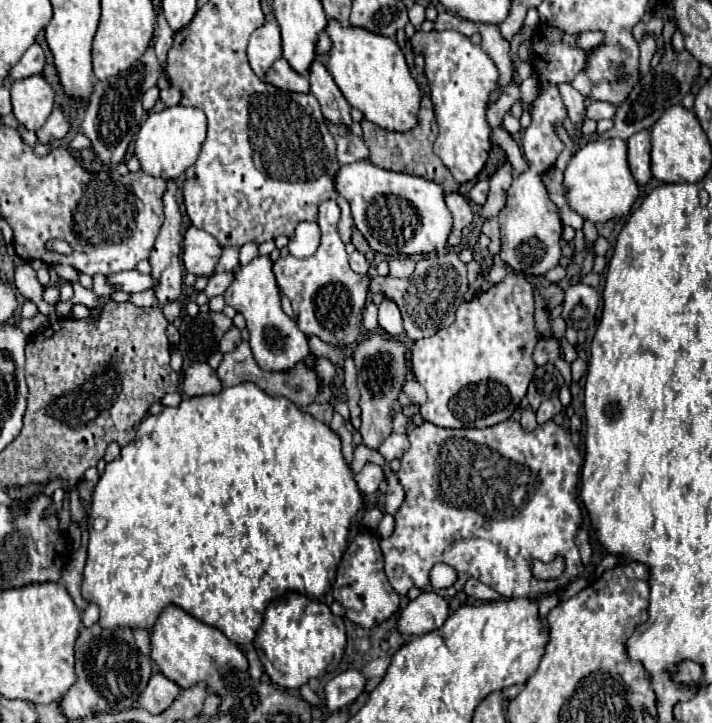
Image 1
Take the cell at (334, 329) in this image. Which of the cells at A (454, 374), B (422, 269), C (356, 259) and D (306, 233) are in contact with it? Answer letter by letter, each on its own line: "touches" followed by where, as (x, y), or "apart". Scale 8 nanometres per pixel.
A: apart
B: touches (368, 285)
C: touches (355, 271)
D: touches (316, 248)

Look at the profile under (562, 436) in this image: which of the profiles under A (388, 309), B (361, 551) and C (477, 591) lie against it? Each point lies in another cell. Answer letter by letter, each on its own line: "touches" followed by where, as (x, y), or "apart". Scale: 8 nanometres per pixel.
A: apart
B: touches (384, 570)
C: touches (490, 587)

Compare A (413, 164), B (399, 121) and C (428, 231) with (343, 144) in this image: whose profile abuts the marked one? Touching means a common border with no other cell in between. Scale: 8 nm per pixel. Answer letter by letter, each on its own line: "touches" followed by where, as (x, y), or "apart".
A: touches (366, 147)
B: apart
C: touches (354, 162)

